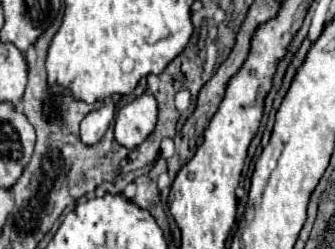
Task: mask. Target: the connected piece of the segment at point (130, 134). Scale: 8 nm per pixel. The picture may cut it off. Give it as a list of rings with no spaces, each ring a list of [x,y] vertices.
[[[143,93],[131,103],[123,105],[115,119],[115,141],[127,149],[137,147],[149,137],[157,123],[157,101],[153,95]]]

